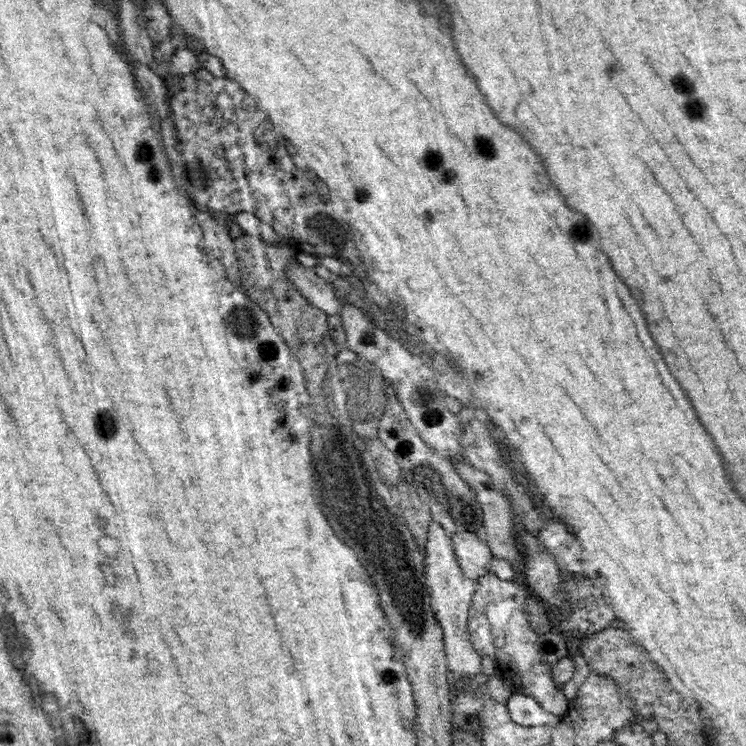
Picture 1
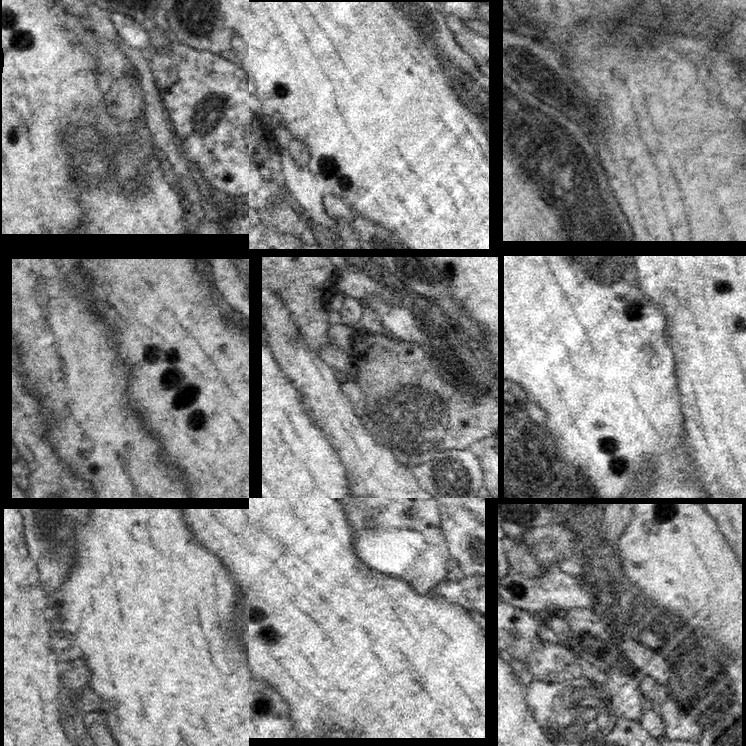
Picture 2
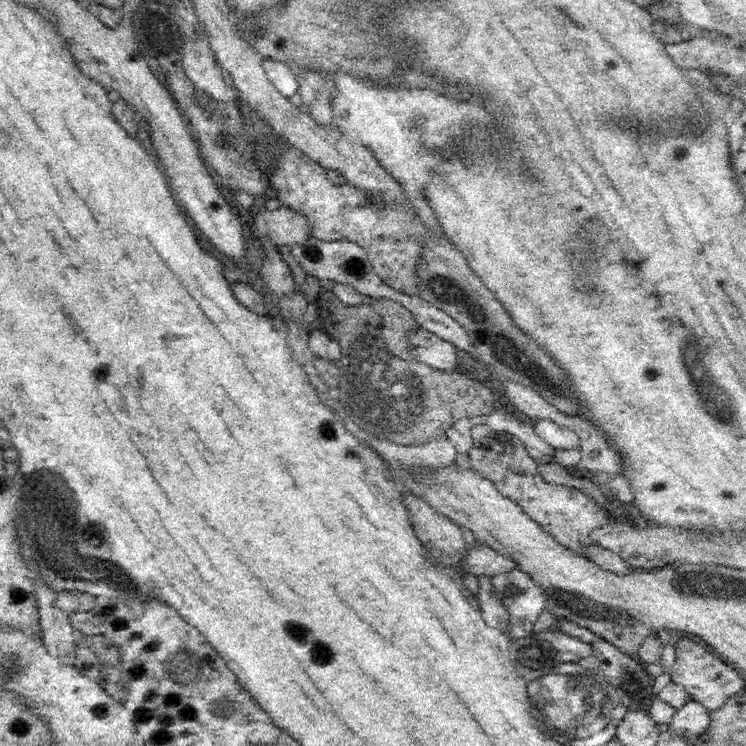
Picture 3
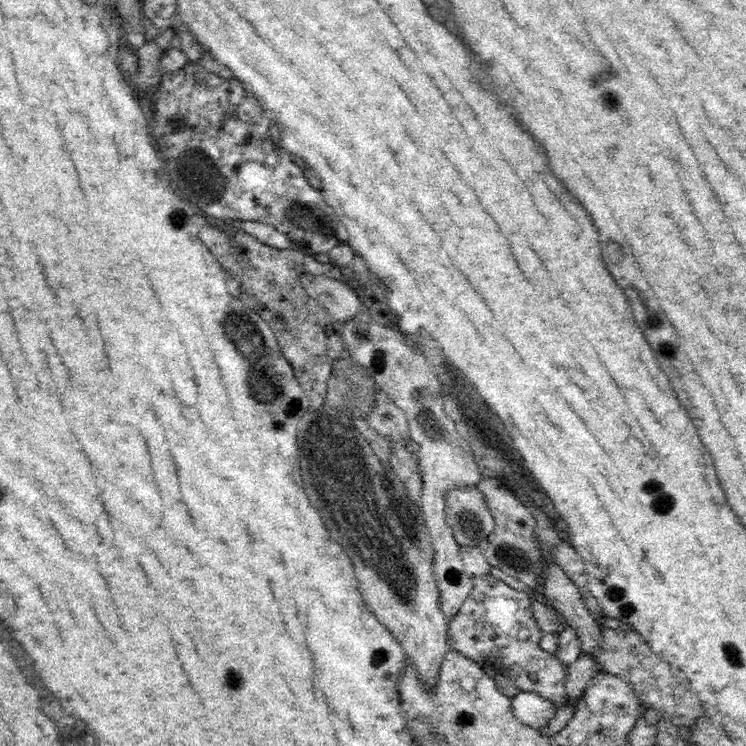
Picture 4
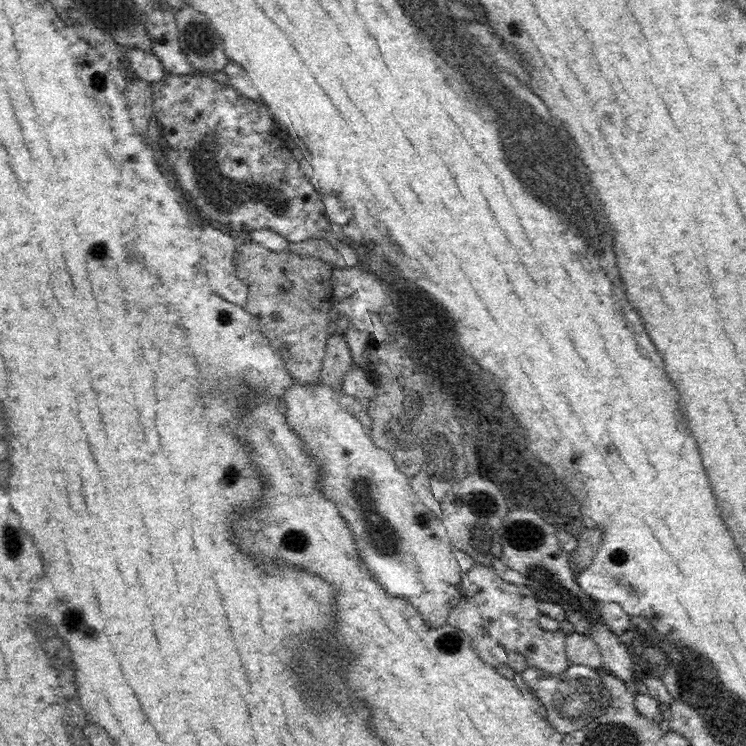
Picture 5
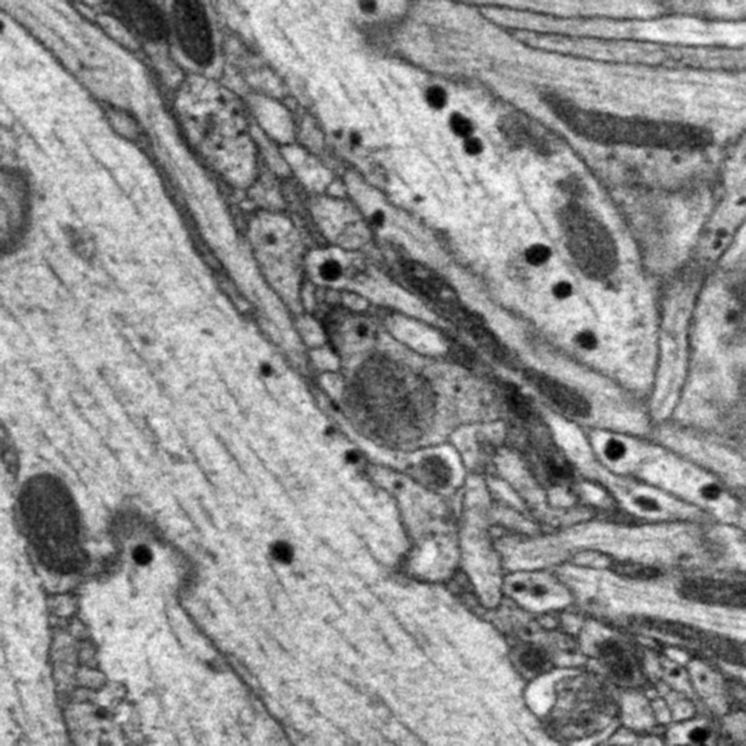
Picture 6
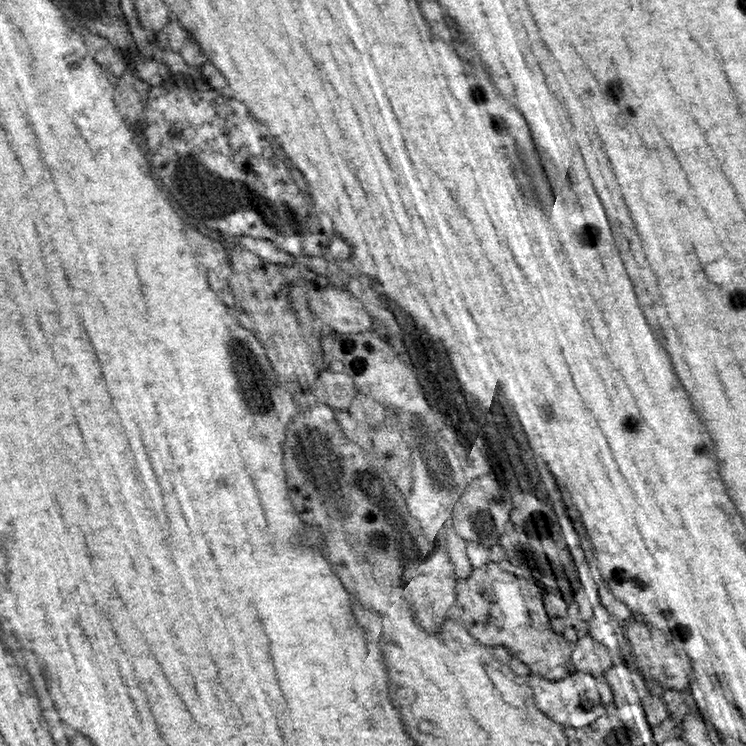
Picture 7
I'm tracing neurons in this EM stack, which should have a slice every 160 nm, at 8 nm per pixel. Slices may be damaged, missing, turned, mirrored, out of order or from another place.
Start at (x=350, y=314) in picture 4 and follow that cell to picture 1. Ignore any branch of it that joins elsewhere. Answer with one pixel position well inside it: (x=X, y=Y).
(x=313, y=288)

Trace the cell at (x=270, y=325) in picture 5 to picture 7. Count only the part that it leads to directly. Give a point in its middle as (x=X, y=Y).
(x=272, y=300)

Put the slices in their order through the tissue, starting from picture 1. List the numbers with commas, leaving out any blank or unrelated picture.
1, 4, 7, 5, 2, 6, 3

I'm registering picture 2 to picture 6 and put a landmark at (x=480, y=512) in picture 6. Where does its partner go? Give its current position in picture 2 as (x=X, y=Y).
(x=467, y=504)

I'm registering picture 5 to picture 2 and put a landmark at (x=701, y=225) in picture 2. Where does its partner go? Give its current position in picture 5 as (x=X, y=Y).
(x=691, y=223)

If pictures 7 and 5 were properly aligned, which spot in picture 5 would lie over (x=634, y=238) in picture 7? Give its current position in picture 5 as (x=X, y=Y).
(x=623, y=240)

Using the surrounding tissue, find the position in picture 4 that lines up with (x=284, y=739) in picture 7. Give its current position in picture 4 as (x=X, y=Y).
(x=290, y=726)

